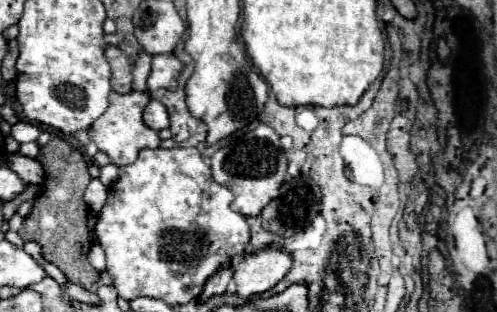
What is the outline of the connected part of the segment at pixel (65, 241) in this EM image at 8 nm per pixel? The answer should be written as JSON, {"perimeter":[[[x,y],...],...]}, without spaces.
{"perimeter":[[[54,136],[46,146],[40,148],[36,160],[44,166],[44,192],[34,200],[30,216],[24,218],[20,236],[24,240],[38,242],[44,260],[58,266],[78,286],[90,290],[90,286],[98,280],[98,272],[88,262],[84,262],[90,250],[88,208],[82,200],[82,194],[90,184],[88,164],[76,148],[72,148],[58,136]]]}

